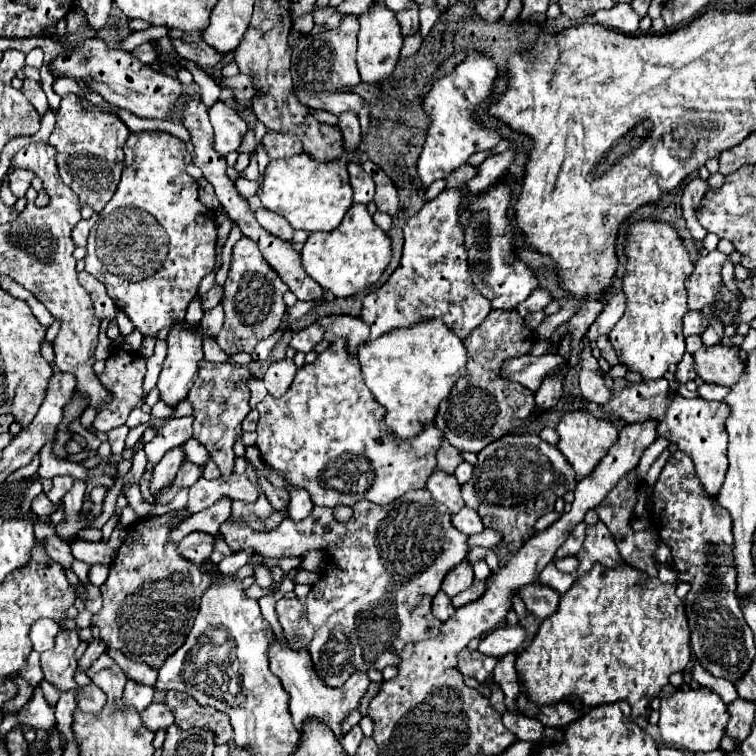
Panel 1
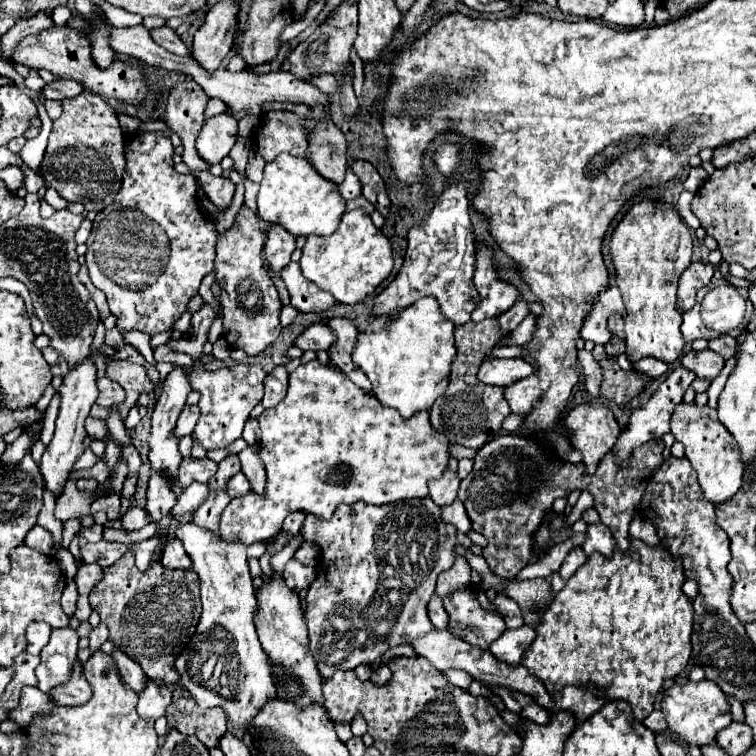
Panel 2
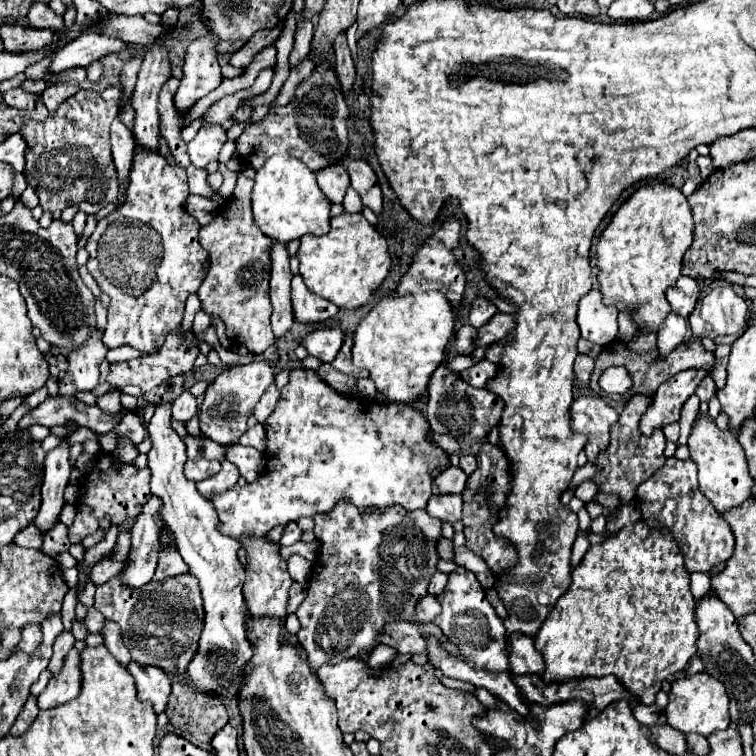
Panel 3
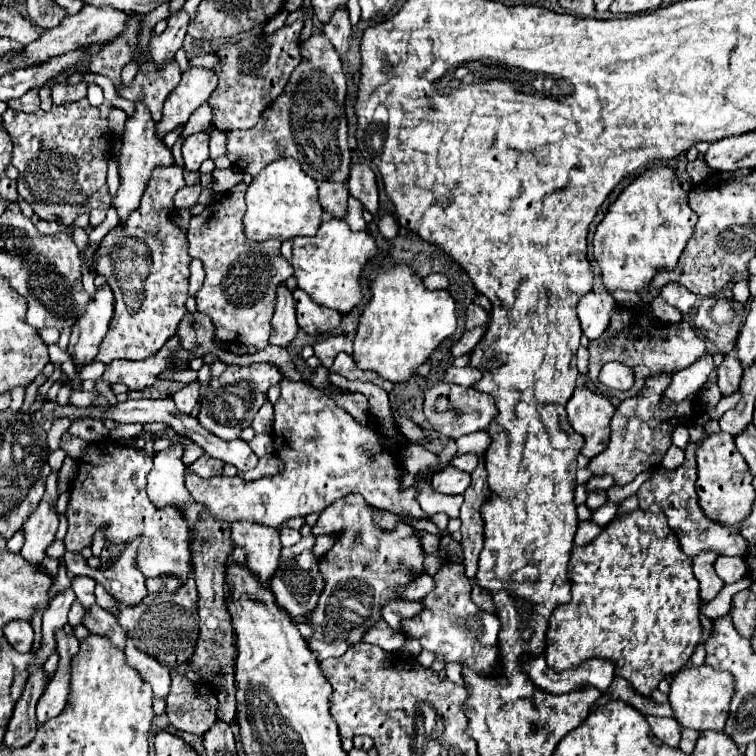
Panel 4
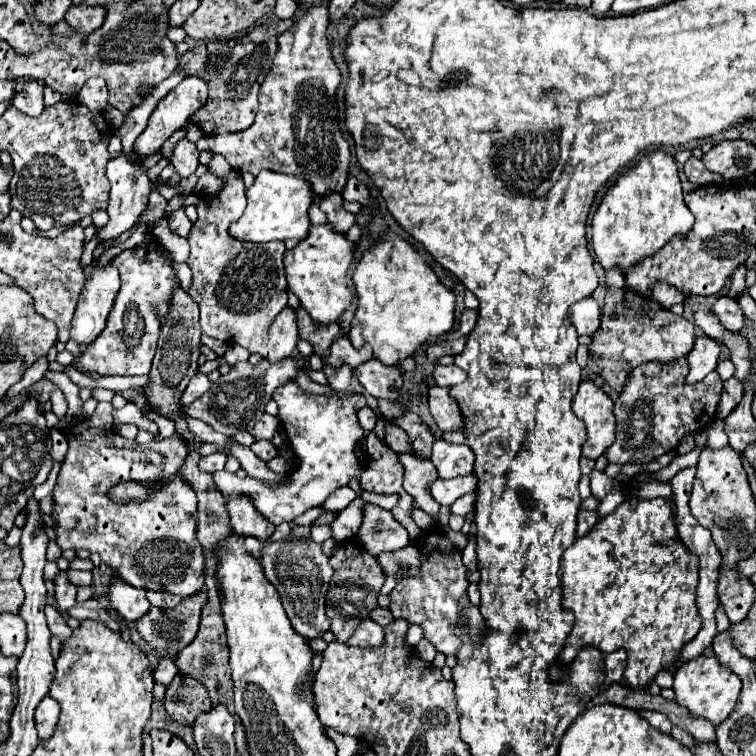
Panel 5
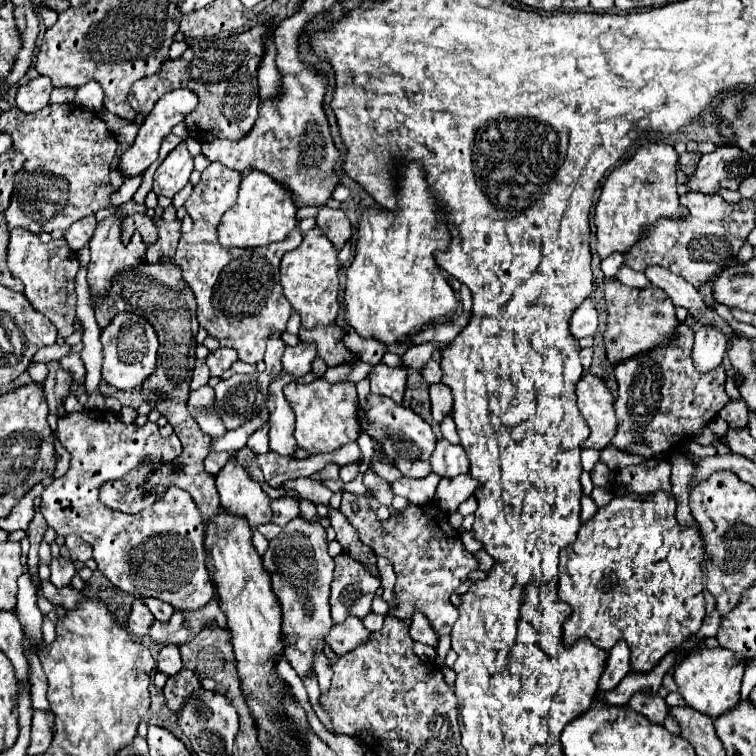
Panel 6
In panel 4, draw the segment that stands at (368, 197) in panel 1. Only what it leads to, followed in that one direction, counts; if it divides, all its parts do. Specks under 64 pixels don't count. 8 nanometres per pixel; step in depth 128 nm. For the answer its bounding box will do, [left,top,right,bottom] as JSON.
[344,198,366,232]

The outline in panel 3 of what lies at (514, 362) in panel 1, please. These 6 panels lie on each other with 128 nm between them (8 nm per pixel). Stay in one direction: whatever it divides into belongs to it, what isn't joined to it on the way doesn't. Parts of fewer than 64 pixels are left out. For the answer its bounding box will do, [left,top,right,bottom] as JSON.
[460,360,498,388]

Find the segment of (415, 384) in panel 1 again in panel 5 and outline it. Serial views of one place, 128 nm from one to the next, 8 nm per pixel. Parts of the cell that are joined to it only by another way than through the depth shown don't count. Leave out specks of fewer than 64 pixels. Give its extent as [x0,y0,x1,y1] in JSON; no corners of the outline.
[348,232,454,366]

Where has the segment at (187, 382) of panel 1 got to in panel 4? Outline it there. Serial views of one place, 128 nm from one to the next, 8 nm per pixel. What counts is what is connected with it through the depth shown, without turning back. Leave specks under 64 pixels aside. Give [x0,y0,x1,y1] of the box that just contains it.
[148,446,204,534]

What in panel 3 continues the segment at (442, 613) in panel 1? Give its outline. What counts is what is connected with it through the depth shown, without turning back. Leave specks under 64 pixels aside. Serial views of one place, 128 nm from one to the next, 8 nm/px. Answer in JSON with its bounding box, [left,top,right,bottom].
[416,594,440,622]

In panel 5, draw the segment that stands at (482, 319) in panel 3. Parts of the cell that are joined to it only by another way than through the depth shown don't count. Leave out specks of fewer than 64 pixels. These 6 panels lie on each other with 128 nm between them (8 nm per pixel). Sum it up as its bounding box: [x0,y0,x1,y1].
[458,310,478,336]

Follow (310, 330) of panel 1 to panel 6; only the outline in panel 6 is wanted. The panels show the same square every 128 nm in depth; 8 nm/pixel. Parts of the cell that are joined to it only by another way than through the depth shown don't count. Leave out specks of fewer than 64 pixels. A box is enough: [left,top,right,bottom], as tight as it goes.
[342,330,386,366]

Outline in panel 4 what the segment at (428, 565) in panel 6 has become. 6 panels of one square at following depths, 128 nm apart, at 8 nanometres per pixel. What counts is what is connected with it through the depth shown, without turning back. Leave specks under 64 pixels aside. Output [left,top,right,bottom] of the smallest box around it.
[404,560,500,674]

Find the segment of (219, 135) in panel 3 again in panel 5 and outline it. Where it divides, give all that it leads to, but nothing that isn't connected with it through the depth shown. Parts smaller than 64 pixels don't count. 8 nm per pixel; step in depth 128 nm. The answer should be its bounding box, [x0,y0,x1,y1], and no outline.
[170,138,198,178]

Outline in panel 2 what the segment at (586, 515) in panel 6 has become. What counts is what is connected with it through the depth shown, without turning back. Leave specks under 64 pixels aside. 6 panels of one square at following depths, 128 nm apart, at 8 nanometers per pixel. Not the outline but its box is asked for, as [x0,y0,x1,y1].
[560,548,586,582]

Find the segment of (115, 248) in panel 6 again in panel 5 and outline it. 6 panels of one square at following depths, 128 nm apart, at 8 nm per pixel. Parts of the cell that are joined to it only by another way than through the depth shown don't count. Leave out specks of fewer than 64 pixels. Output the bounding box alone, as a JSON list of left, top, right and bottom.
[70,154,150,344]

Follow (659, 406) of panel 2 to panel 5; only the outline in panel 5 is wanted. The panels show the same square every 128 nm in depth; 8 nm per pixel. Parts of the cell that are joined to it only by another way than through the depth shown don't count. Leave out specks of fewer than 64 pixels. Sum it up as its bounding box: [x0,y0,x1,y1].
[686,336,720,384]

